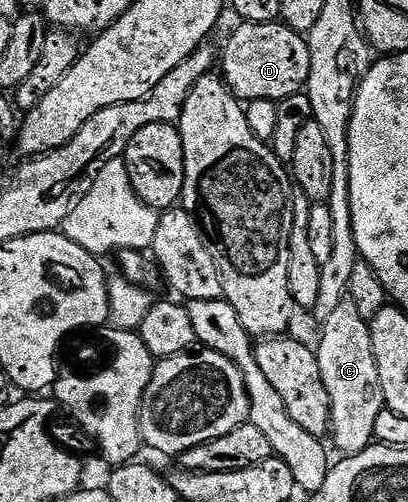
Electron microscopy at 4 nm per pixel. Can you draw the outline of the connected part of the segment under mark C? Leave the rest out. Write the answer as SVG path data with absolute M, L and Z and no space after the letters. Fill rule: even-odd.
M345 298L331 312L320 328L321 344L315 350L327 397L331 397L331 440L342 456L354 455L374 442L373 430L379 413L386 410L383 385L379 381L379 365L371 345L370 320L359 317L355 301Z

